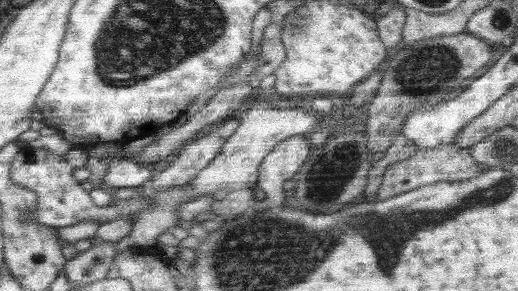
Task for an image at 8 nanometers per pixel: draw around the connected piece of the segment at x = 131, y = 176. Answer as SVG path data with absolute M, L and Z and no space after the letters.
M124 160L114 163L103 176L103 186L113 189L137 187L152 179L151 166L140 165L132 160Z

